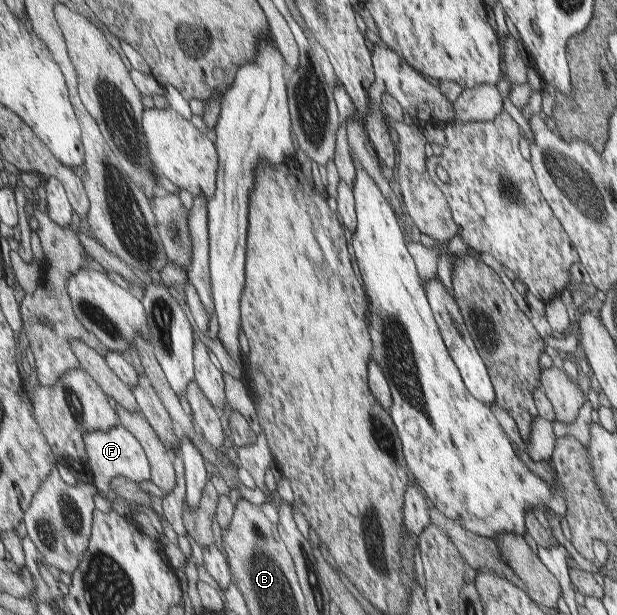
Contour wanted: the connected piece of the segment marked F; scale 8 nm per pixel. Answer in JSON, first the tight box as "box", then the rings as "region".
{"box":[84,426,152,493],"region":[[[116,426],[107,431],[88,431],[84,432],[84,444],[88,456],[88,468],[91,472],[93,481],[97,490],[103,493],[109,493],[110,482],[118,476],[126,476],[128,480],[136,482],[152,481],[150,477],[151,468],[147,458],[144,445],[138,442],[138,439],[126,430],[124,426]]]}

